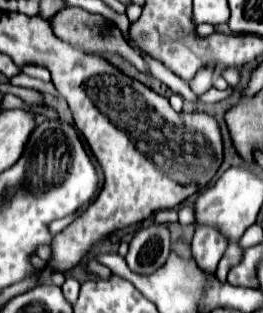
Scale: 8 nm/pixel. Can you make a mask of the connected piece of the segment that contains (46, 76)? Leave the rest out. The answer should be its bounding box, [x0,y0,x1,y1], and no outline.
[22,64,50,82]

